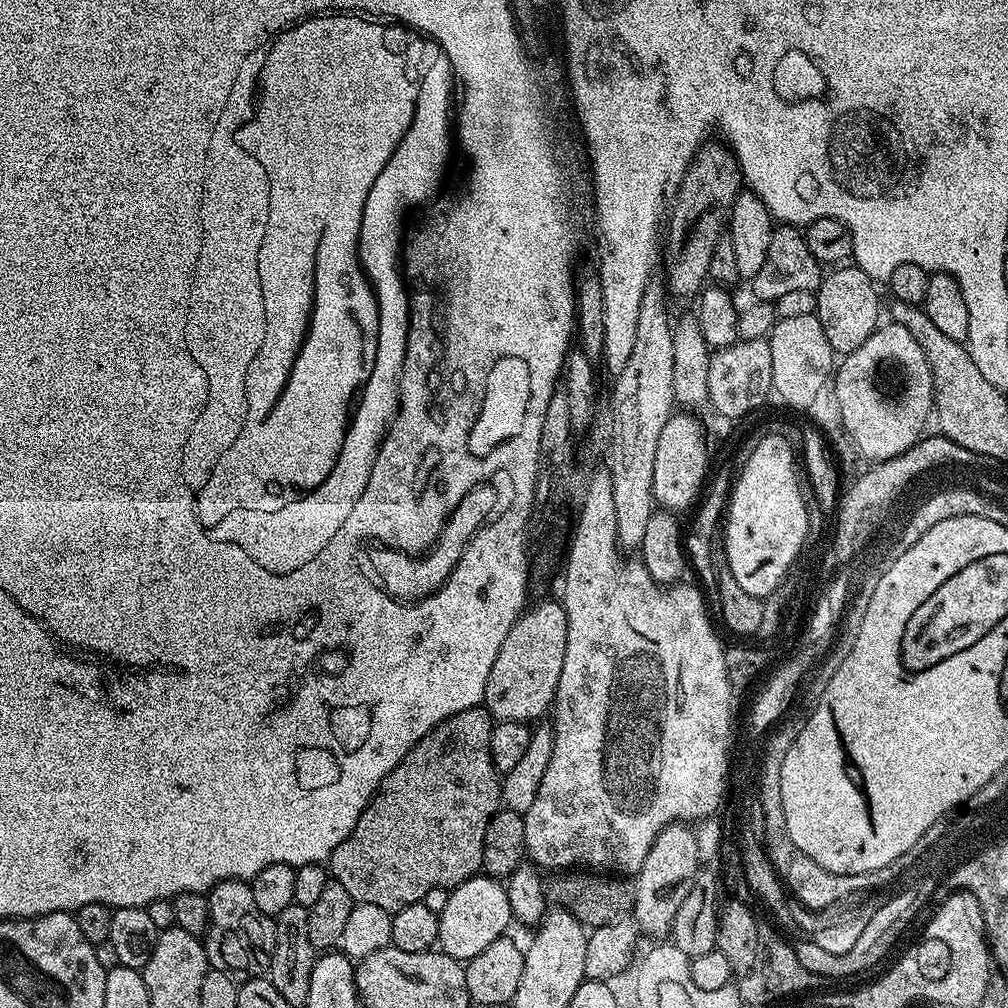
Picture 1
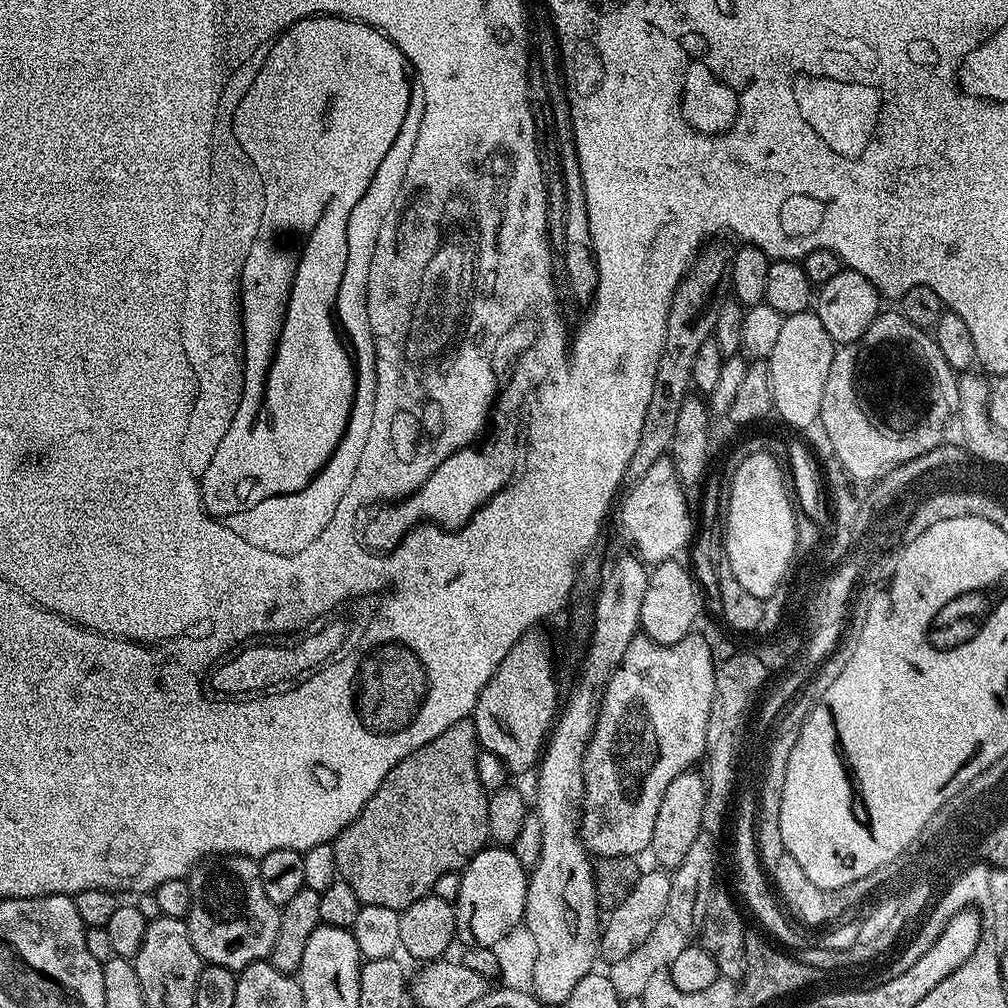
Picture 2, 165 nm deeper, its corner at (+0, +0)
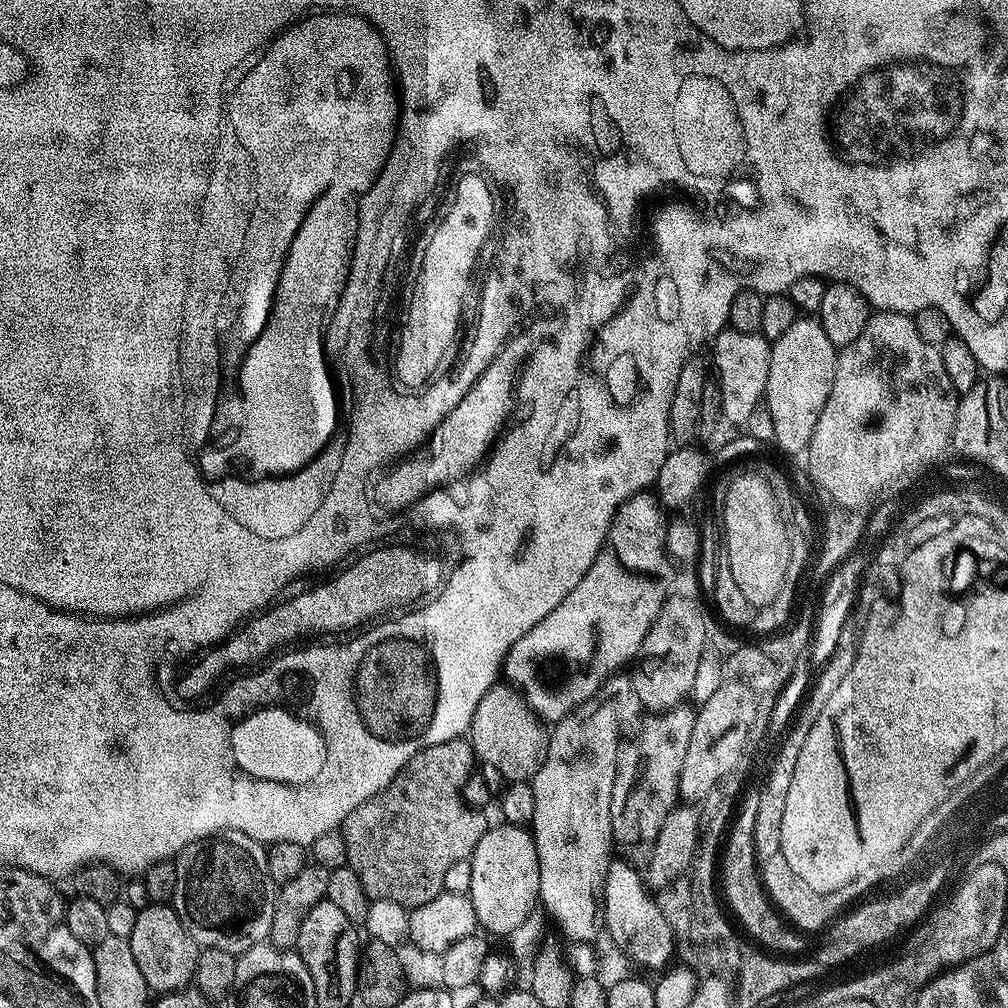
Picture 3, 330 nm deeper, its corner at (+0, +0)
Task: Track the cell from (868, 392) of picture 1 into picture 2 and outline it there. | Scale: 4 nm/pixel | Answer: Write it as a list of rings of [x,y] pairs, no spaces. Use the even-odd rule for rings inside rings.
[[[888,310],[881,311],[876,321],[866,330],[866,334],[862,334],[862,338],[858,338],[854,342],[837,347],[836,357],[832,360],[830,366],[830,374],[826,378],[826,390],[822,390],[822,406],[820,407],[820,418],[822,425],[826,428],[828,437],[828,447],[832,448],[834,456],[838,458],[838,462],[842,464],[846,472],[851,474],[857,482],[877,482],[890,471],[894,470],[900,464],[910,462],[920,455],[926,454],[928,451],[934,450],[936,447],[943,445],[944,431],[948,428],[948,423],[953,423],[954,417],[957,415],[960,407],[960,385],[958,383],[957,373],[946,362],[946,358],[942,358],[942,350],[938,350],[935,339],[925,329],[916,328],[910,322],[906,322],[906,318],[900,315],[899,311]]]

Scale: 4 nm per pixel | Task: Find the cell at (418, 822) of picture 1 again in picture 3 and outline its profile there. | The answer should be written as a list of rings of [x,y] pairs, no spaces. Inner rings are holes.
[[[468,738],[426,746],[426,750],[414,754],[414,758],[402,766],[402,770],[383,790],[350,810],[342,825],[347,867],[358,874],[369,901],[392,899],[407,910],[422,906],[422,902],[430,902],[430,898],[438,898],[438,894],[444,891],[446,870],[450,870],[454,862],[471,857],[478,842],[482,842],[482,834],[486,834],[490,827],[490,821],[483,816],[485,813],[469,805],[462,794],[464,783],[474,772],[472,763],[477,763],[477,760]]]

